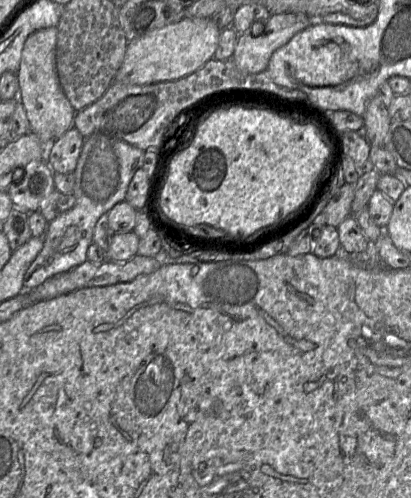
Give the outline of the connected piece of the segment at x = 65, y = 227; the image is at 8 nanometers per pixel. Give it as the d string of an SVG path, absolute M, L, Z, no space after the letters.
M94 133L84 139L84 144L74 170L73 195L75 205L48 222L41 251L27 269L23 286L32 290L45 280L75 268L87 260L87 251L93 242L98 219L112 207L125 201L129 183L135 172L142 168L145 151L104 133Z

